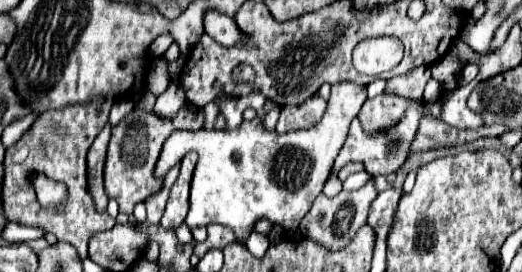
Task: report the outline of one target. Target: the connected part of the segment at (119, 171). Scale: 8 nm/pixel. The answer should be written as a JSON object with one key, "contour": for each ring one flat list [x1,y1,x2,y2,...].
{"contour":[[184,105,172,121,160,119,154,113,144,113,142,109,134,109,130,115,126,115,116,127,112,127,112,139,108,143,106,163,104,163,104,189,110,199,116,199,122,213,132,213,134,205,140,201,146,201,150,195,154,195,162,181,154,177,154,165,158,161,160,149,168,133,174,129,200,129,204,125,202,109]]}

